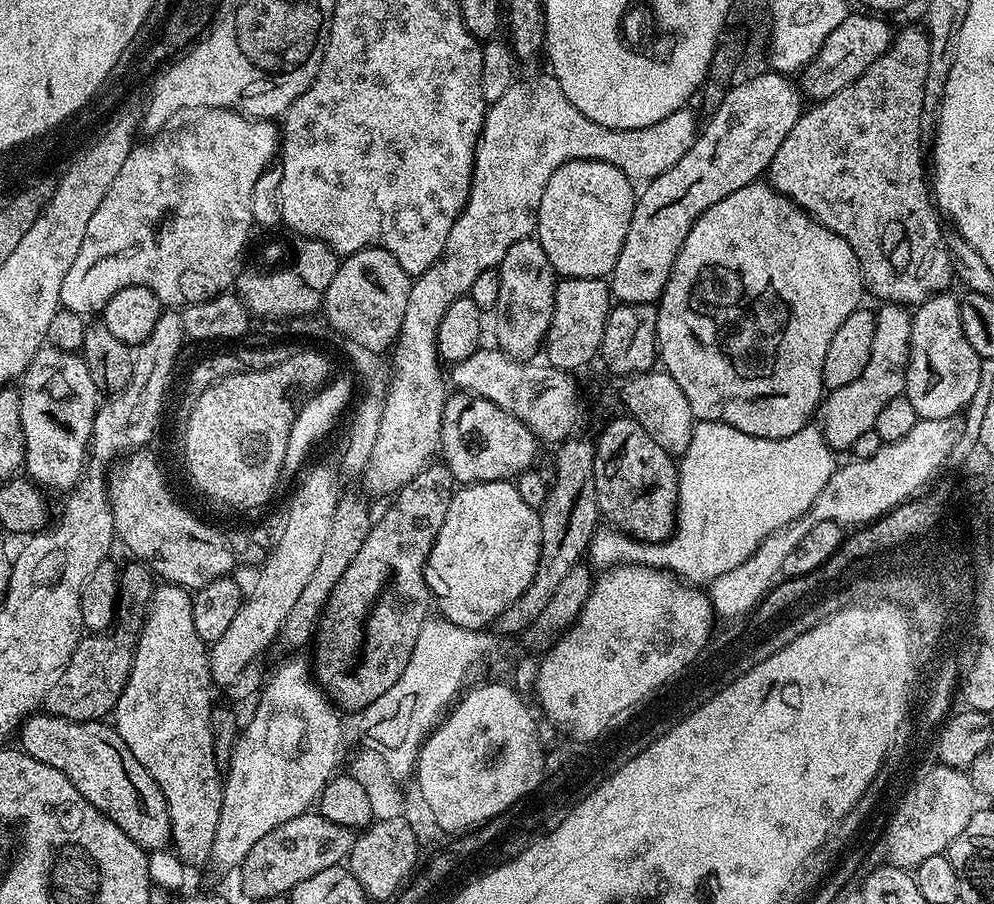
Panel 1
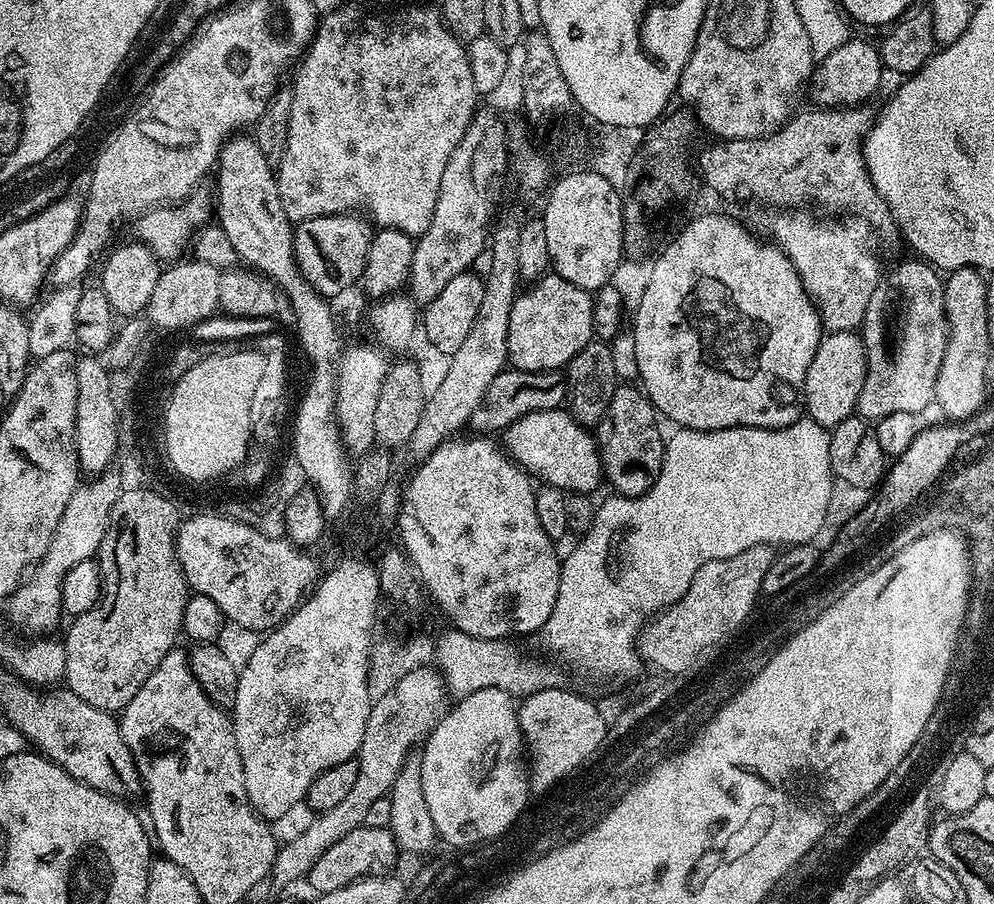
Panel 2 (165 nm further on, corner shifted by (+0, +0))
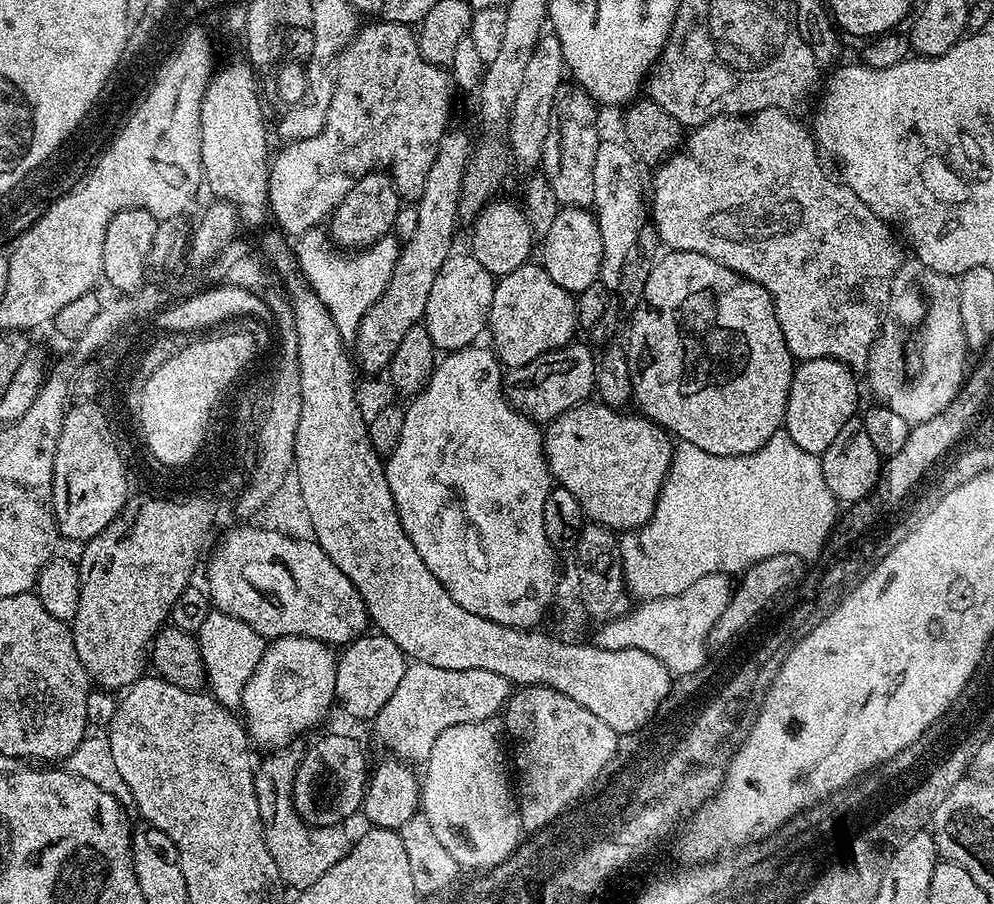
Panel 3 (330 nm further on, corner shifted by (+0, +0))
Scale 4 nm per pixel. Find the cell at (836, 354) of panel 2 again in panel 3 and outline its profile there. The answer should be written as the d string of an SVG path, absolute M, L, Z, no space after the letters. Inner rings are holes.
M814 358L795 365L782 428L790 438L794 438L794 442L798 442L798 446L802 446L802 450L820 456L826 446L834 442L842 426L857 415L860 388L852 376L855 376L853 369L841 360Z

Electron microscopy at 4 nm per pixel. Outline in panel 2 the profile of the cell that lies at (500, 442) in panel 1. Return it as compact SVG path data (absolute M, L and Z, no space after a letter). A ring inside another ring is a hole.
M563 407L526 414L503 429L503 436L507 455L541 485L561 488L565 494L592 494L600 482L602 484L597 437Z

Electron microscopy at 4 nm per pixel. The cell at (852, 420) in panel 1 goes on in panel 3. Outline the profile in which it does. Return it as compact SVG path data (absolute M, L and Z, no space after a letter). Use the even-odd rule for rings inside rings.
M915 258L905 259L892 280L890 303L884 310L880 334L868 355L866 373L868 384L876 395L875 403L906 418L909 426L926 422L926 418L934 418L934 414L942 414L942 410L946 410L960 389L965 387L966 373L970 368L968 355L970 349L963 330L957 277L943 276Z

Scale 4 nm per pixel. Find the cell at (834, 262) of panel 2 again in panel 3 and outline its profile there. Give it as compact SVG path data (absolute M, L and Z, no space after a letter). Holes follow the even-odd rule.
M762 108L751 114L721 114L707 120L698 128L691 129L689 138L682 150L668 157L655 169L656 177L650 180L650 220L656 229L656 234L661 245L665 249L674 252L696 252L702 246L706 246L706 236L712 236L712 230L716 232L716 261L725 264L727 268L752 280L772 295L772 303L776 306L776 320L780 323L780 329L784 335L786 346L790 354L800 362L813 360L814 358L830 358L841 360L853 370L863 369L868 362L868 355L874 346L877 336L880 334L880 325L884 318L884 310L890 303L890 288L896 271L900 269L902 255L900 256L900 244L896 241L897 233L854 190L850 190L847 184L828 176L824 164L820 161L818 141L813 129L808 128L800 120L795 120L791 111L783 108Z

